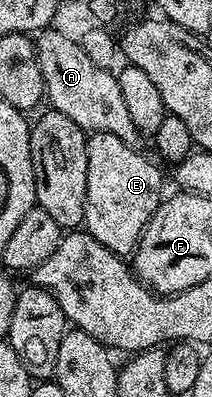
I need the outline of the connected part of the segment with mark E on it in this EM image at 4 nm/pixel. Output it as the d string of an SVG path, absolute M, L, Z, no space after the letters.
M90 133L87 138L87 200L83 226L103 248L122 256L132 255L137 249L145 225L163 201L158 163L152 157L144 158L141 152L123 144L119 136Z

